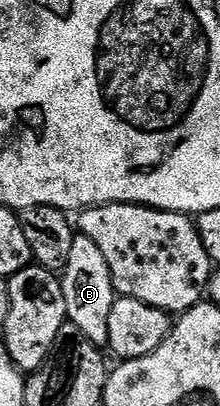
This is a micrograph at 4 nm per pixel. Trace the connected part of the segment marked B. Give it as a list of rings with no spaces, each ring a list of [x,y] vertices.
[[[77,234],[74,246],[70,248],[70,261],[64,267],[60,284],[66,297],[68,322],[77,327],[81,335],[86,336],[91,343],[107,344],[110,309],[114,309],[114,301],[118,296],[114,289],[110,265],[106,265],[106,257],[102,257],[98,245],[94,245],[90,237]]]

